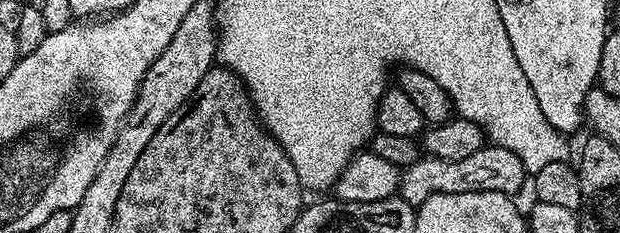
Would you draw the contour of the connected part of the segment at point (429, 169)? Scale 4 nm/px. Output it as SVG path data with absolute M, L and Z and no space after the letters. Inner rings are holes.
M487 146L476 150L469 158L460 158L460 162L448 162L435 156L423 155L414 164L409 164L401 169L401 180L398 181L397 195L401 196L404 202L415 206L422 204L432 194L464 194L465 192L503 192L505 196L513 197L514 192L522 188L522 183L527 183L528 173L520 158L512 154L512 150L497 146Z

